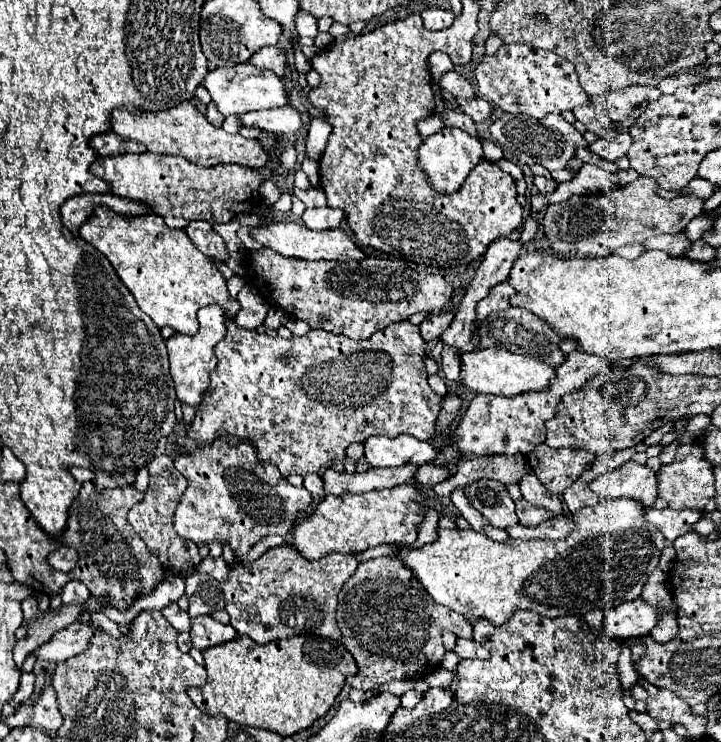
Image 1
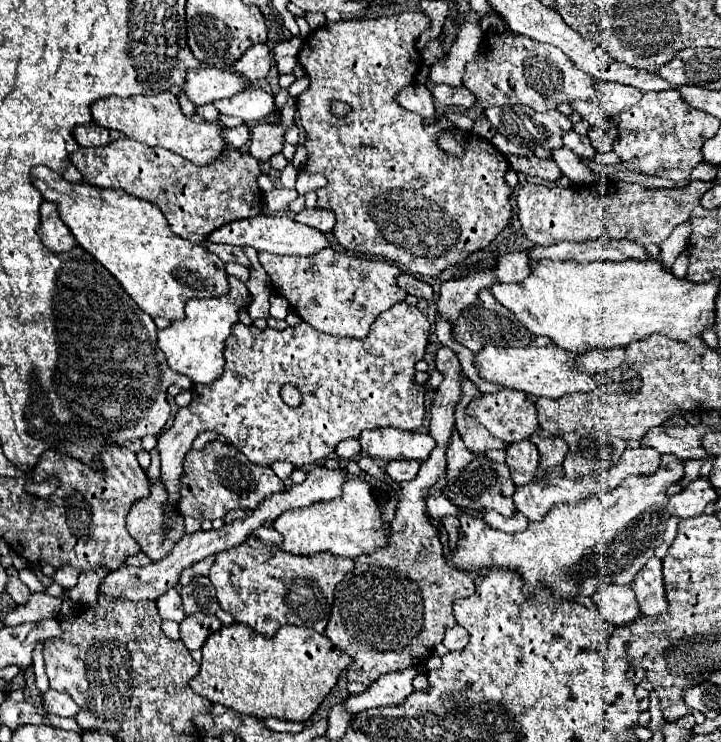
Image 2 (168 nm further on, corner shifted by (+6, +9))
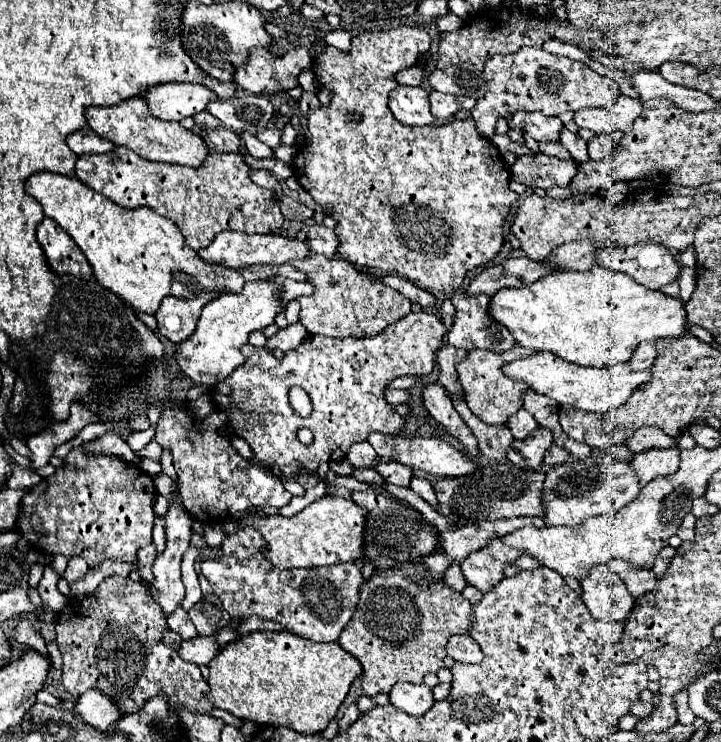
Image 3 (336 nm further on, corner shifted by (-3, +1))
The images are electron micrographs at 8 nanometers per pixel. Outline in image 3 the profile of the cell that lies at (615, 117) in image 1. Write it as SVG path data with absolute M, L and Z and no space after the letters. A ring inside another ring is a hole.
M620 95L612 107L598 107L598 109L582 109L576 111L576 125L590 129L594 133L614 133L632 131L634 119L642 113L642 103Z

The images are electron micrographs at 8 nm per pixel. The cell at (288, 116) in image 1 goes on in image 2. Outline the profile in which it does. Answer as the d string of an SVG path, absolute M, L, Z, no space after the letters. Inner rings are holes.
M253 87L239 95L233 95L229 99L213 101L213 105L219 109L219 113L241 117L249 125L269 121L275 115L273 95L263 89L253 89Z

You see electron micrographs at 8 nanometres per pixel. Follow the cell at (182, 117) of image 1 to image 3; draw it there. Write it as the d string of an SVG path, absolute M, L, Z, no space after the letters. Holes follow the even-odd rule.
M142 97L126 99L114 107L88 107L84 117L86 117L86 123L90 125L90 129L96 131L100 137L110 139L114 145L132 149L134 153L138 153L142 159L148 159L148 161L178 163L178 165L196 169L202 165L204 157L208 155L208 149L206 149L206 143L202 141L202 137L184 129L180 123L154 119L148 113L146 101Z

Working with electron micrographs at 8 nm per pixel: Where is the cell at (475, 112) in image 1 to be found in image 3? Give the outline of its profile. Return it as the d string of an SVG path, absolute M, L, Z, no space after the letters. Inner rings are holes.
M430 91L430 103L432 103L432 115L438 121L454 117L454 113L462 109L472 109L476 101L472 97L456 97L456 95L446 95L440 91Z

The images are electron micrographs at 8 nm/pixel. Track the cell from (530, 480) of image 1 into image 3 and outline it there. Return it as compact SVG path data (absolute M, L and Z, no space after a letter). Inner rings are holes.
M538 427L530 437L512 441L508 447L508 459L522 469L542 469L546 449L552 445L552 431Z

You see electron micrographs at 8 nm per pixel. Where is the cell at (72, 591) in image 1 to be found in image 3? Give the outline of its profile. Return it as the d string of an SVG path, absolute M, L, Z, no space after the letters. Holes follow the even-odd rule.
M70 557L68 567L66 567L66 571L64 571L62 577L64 577L68 583L74 583L74 581L82 579L86 573L88 573L88 563L86 563L82 557Z

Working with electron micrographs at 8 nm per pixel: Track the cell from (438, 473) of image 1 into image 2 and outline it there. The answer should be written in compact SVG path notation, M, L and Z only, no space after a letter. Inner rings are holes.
M389 461L387 473L393 481L411 481L419 471L419 461Z

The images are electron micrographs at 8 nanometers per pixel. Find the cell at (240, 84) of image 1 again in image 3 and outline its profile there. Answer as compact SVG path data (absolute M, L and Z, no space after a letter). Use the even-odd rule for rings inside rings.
M160 83L142 91L142 97L148 103L150 115L162 121L182 121L204 111L216 93L196 83Z

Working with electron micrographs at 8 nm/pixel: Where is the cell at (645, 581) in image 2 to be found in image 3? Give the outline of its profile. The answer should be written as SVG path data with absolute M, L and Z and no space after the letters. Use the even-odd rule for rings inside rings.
M610 559L606 563L612 573L616 573L628 587L628 591L638 599L642 595L646 595L648 591L654 591L654 587L658 585L658 577L650 571L650 569L638 569L636 565L630 565L622 559Z

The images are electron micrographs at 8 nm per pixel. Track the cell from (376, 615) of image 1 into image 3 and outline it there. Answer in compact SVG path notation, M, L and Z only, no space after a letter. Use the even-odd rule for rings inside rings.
M422 561L376 571L362 585L354 619L338 639L340 647L362 663L362 689L370 697L388 693L400 681L424 683L426 673L444 667L448 637L468 635L474 627L472 605L444 583L428 583L422 573Z

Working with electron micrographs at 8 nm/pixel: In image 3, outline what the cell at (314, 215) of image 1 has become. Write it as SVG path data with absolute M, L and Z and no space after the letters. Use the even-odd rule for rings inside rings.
M314 225L314 227L302 227L296 235L298 241L306 243L310 247L312 253L322 253L326 257L334 257L336 255L336 247L338 247L338 237L332 229L324 227L324 225Z

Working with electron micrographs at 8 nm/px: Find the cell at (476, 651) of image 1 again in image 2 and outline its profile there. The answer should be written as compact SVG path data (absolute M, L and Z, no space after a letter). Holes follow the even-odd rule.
M455 625L455 627L447 629L445 639L443 639L443 645L445 645L449 651L461 651L467 643L469 643L469 633L467 633L463 627Z

